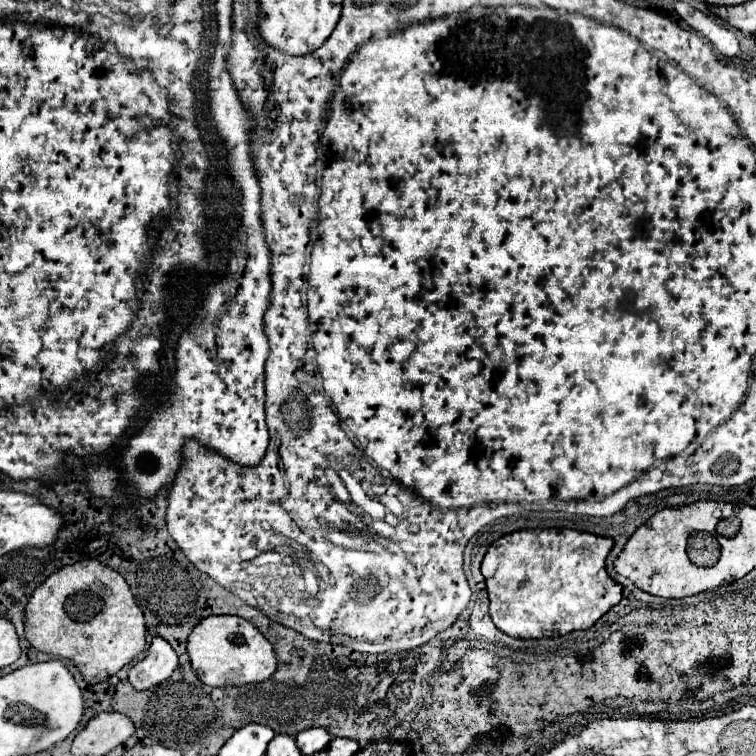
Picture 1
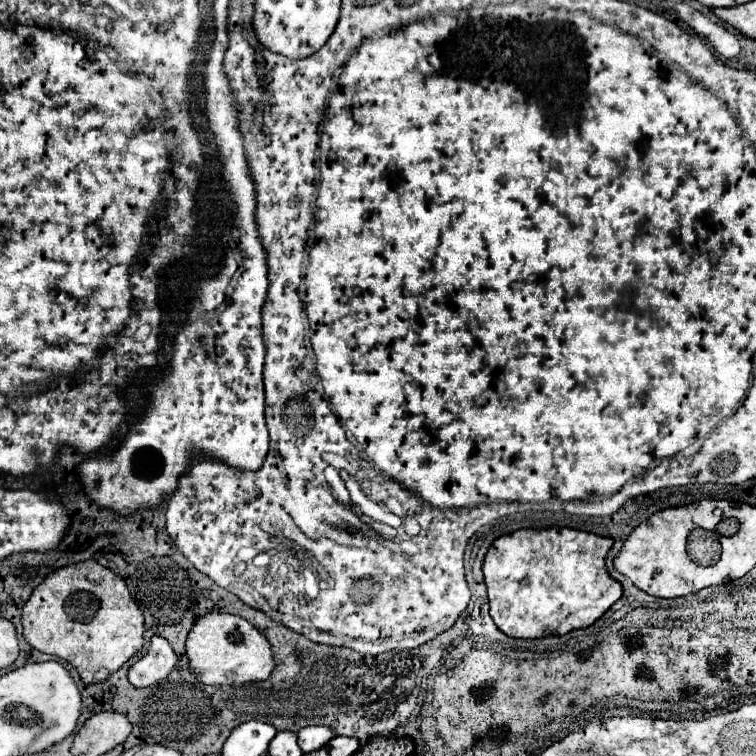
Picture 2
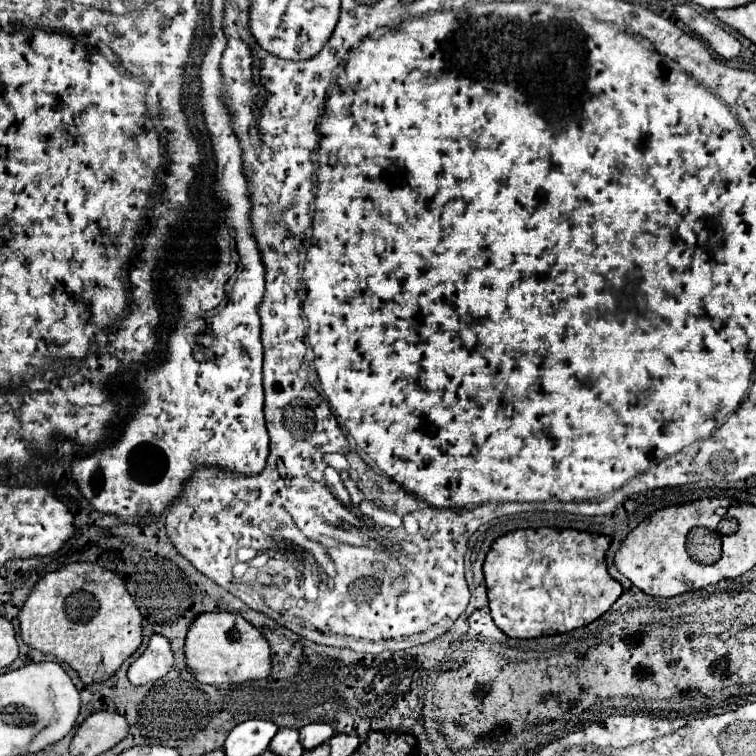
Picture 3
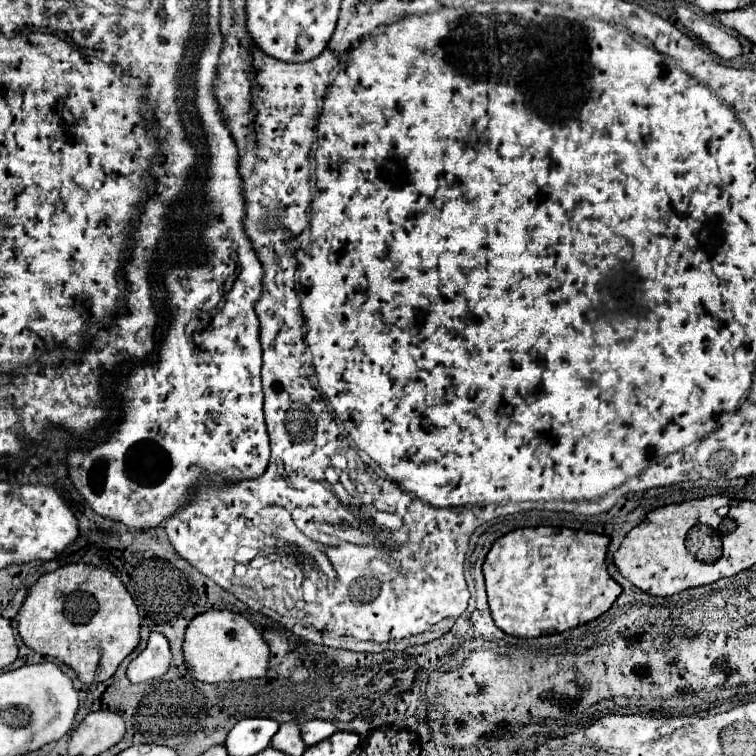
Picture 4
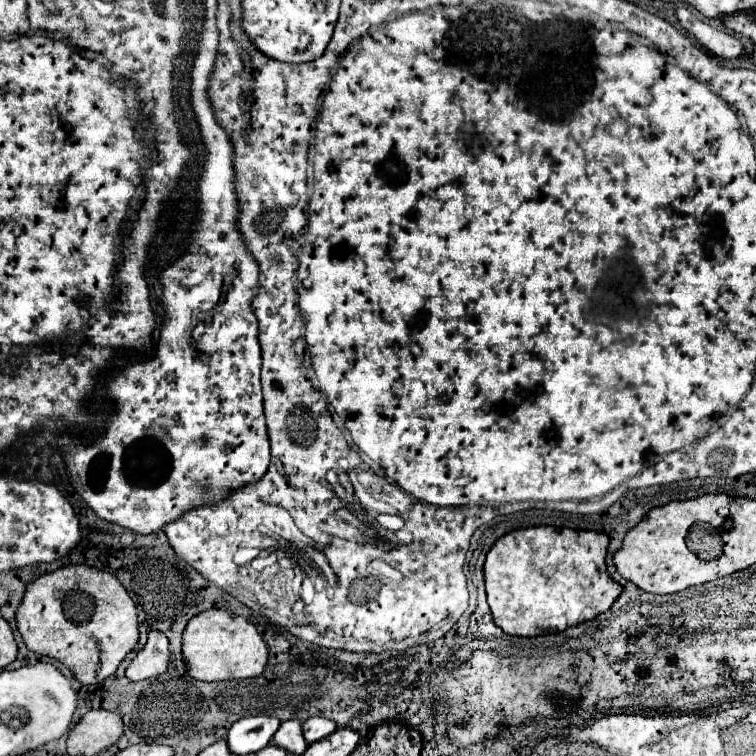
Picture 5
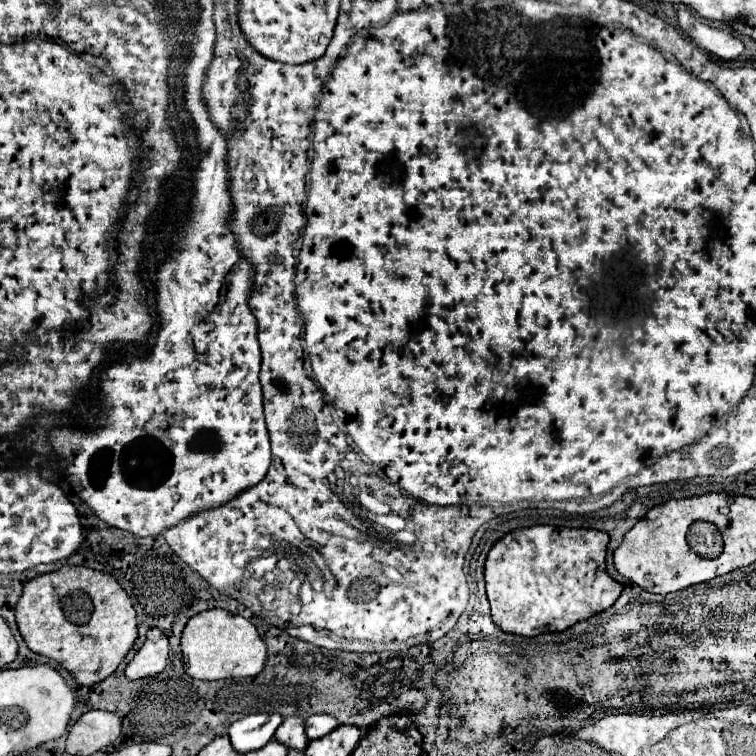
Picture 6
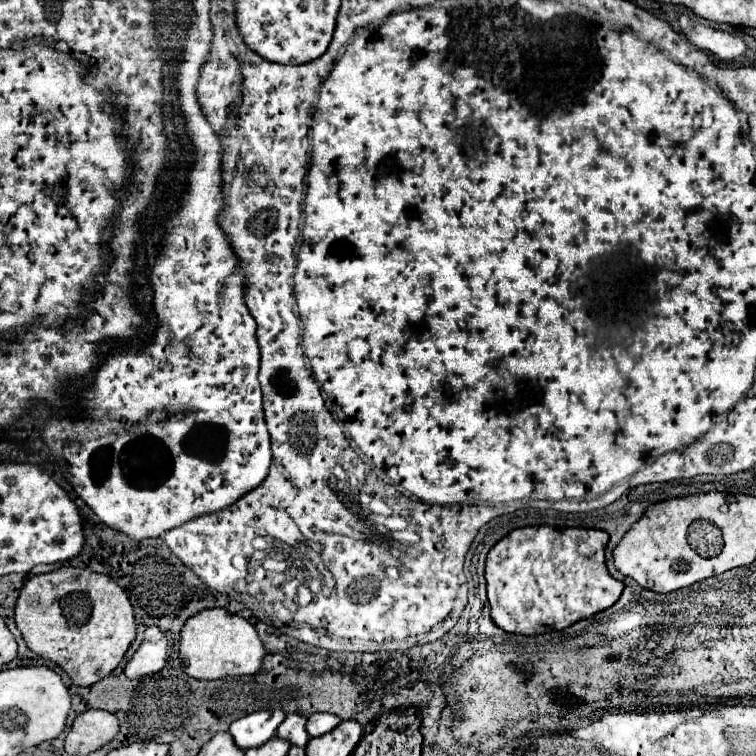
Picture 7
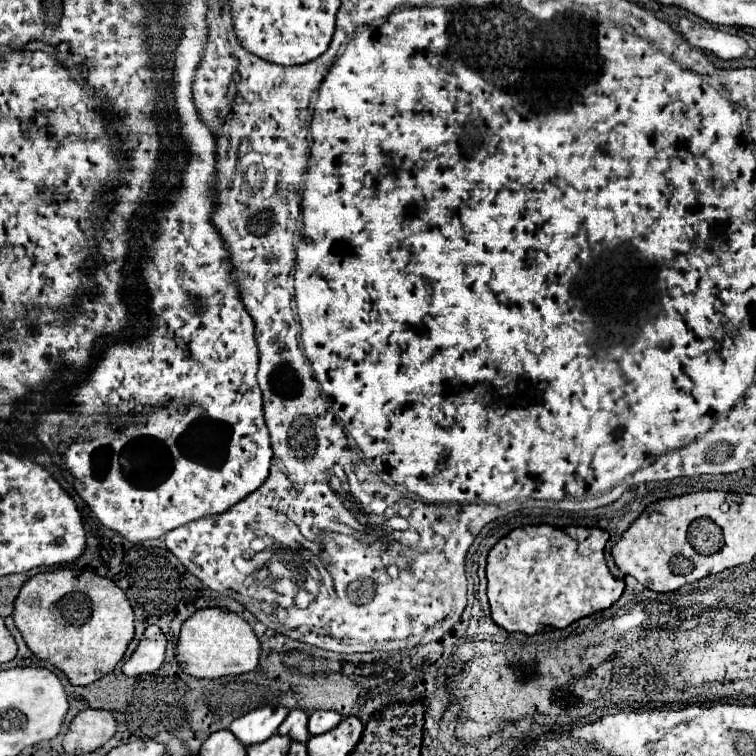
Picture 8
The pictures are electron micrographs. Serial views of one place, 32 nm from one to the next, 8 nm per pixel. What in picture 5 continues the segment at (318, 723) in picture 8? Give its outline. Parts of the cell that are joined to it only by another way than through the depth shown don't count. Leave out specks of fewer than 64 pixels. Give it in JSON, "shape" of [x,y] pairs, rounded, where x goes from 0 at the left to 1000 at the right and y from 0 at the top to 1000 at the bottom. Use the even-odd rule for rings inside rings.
{"shape":[[[415,947],[399,958],[399,968],[402,968],[402,976],[407,984],[415,984],[415,981],[437,974],[444,963],[447,963],[444,955],[434,952],[434,950],[423,950],[423,947]]]}

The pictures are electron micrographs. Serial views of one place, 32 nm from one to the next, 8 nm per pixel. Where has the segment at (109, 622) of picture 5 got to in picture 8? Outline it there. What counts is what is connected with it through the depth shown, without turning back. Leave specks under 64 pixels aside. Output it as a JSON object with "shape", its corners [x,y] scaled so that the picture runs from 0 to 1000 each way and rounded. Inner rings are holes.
{"shape":[[[103,751],[42,762],[19,796],[19,825],[37,857],[79,884],[98,907],[116,907],[148,889],[177,844],[177,810],[167,786],[146,765]]]}

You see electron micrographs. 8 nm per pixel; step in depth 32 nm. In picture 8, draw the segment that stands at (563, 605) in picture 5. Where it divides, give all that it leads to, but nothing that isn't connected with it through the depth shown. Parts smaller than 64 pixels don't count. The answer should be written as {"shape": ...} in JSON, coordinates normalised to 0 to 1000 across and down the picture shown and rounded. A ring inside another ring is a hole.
{"shape":[[[716,693],[677,701],[646,730],[643,765],[646,765],[646,794],[651,804],[651,820],[669,836],[712,839],[733,831],[749,831],[767,817],[807,804],[823,788],[825,770],[815,767],[802,749],[799,741],[802,717],[804,717],[804,704],[786,697],[735,698]]]}

